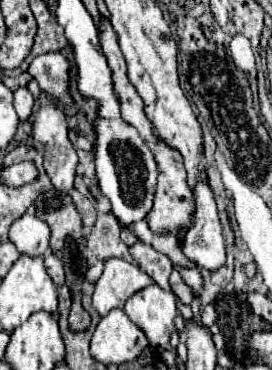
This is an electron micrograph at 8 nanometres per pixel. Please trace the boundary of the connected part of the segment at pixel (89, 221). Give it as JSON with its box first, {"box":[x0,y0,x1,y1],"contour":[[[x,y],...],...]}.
{"box":[68,189,96,227],"contour":[[[70,189],[68,193],[70,193],[70,197],[72,197],[72,201],[74,201],[74,205],[76,205],[78,213],[80,213],[80,217],[82,217],[82,223],[86,227],[92,227],[94,221],[96,221],[96,207],[84,195],[80,195],[76,189]]]}

